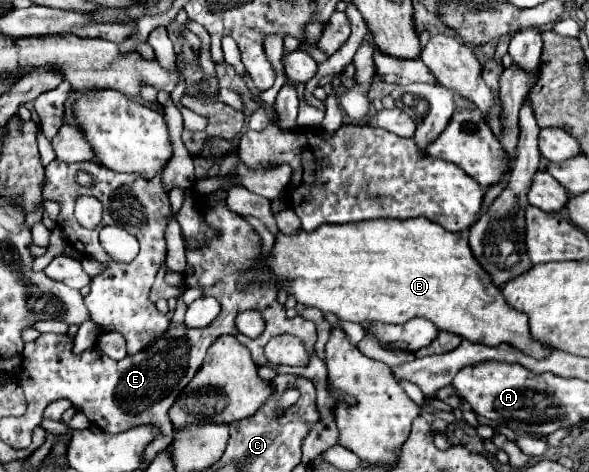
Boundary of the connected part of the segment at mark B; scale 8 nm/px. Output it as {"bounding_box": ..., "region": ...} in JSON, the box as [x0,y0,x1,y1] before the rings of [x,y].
{"bounding_box":[268,218,550,360],"region":[[[374,218],[356,224],[324,224],[314,234],[278,234],[274,254],[268,258],[268,266],[276,274],[278,286],[286,288],[288,294],[294,294],[300,304],[320,308],[322,312],[334,312],[340,320],[358,324],[370,320],[384,324],[406,324],[412,318],[426,318],[440,330],[452,332],[464,340],[490,346],[504,342],[536,360],[550,356],[550,346],[530,336],[528,316],[514,310],[506,302],[502,290],[472,256],[466,234],[446,232],[440,224],[434,224],[426,218]]]}

